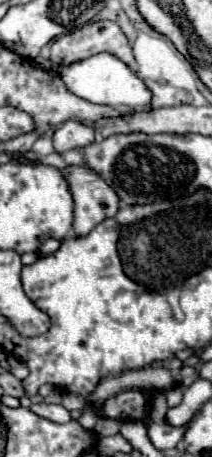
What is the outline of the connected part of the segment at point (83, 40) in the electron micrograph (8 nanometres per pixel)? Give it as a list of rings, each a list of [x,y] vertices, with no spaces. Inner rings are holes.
[[[95,21],[63,35],[51,45],[51,61],[55,65],[71,65],[103,51],[115,55],[137,71],[129,39],[115,21]]]

